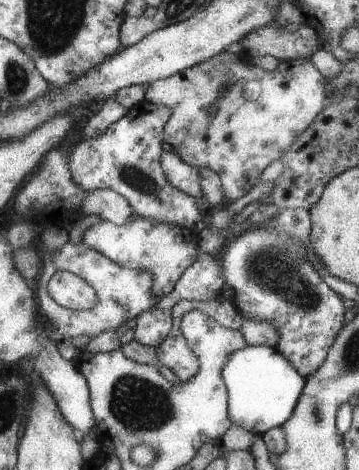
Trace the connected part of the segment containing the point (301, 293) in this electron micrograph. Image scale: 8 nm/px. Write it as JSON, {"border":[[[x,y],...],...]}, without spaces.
{"border":[[[277,209],[277,213],[263,221],[262,223],[251,224],[248,229],[245,229],[242,233],[236,237],[230,236],[225,240],[224,245],[215,252],[216,254],[210,253],[201,253],[201,256],[197,257],[195,263],[191,264],[187,270],[179,278],[179,282],[175,284],[173,290],[168,292],[167,295],[157,299],[157,302],[145,312],[142,312],[137,316],[136,323],[133,327],[133,337],[132,339],[143,346],[153,346],[153,348],[158,347],[159,344],[163,342],[163,339],[168,335],[168,332],[171,330],[172,326],[172,308],[175,304],[180,301],[197,301],[197,302],[207,302],[211,299],[214,300],[215,297],[219,297],[219,292],[222,289],[223,284],[229,286],[230,291],[233,291],[233,306],[236,308],[239,314],[244,315],[245,317],[251,317],[256,321],[267,321],[274,329],[277,329],[277,332],[280,334],[280,338],[277,339],[277,342],[274,344],[273,348],[276,351],[279,351],[279,354],[288,360],[288,363],[297,371],[297,374],[300,374],[304,379],[307,380],[308,376],[315,372],[320,364],[324,362],[327,358],[329,347],[332,346],[333,339],[336,338],[337,332],[340,331],[341,326],[343,326],[343,304],[339,304],[339,295],[335,294],[330,286],[324,281],[324,279],[319,275],[313,264],[310,263],[309,258],[306,256],[306,252],[310,252],[310,248],[306,243],[308,240],[309,233],[311,231],[311,214],[309,214],[308,209]]]}

